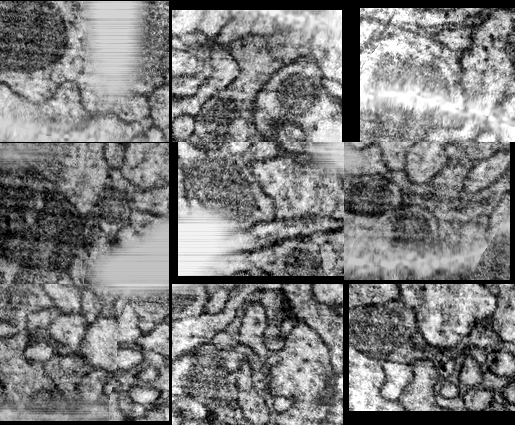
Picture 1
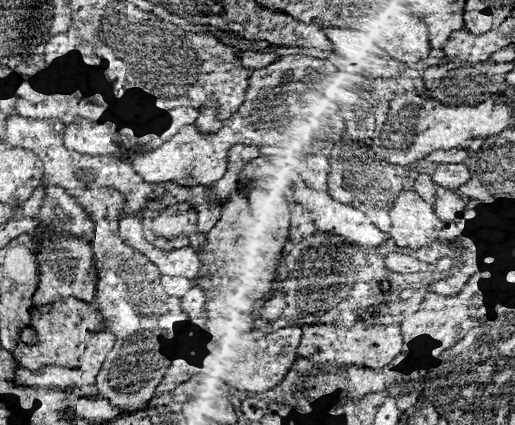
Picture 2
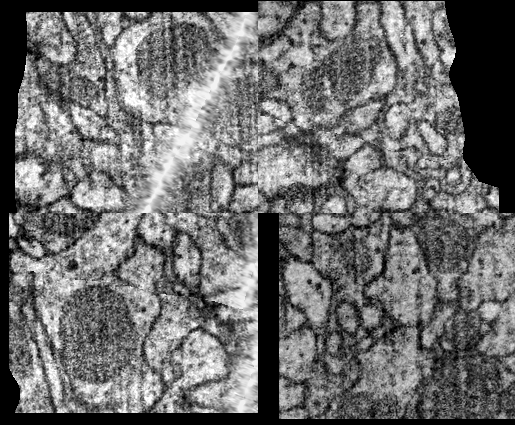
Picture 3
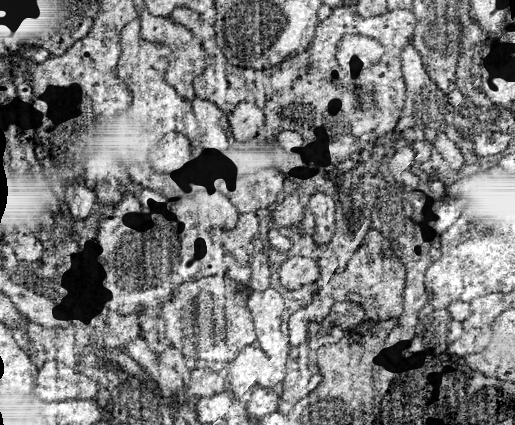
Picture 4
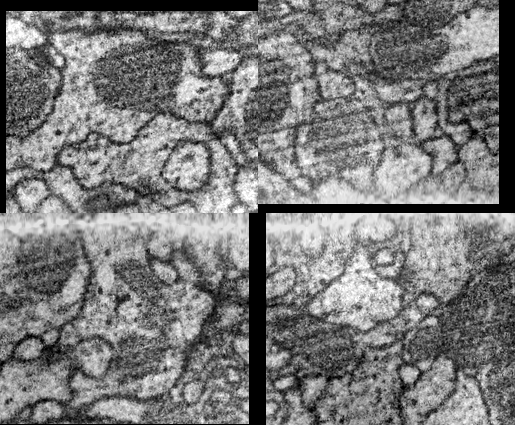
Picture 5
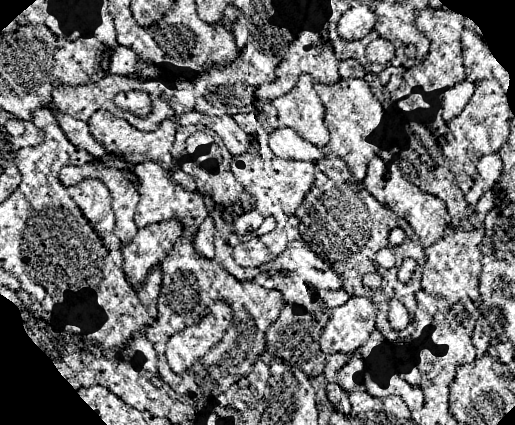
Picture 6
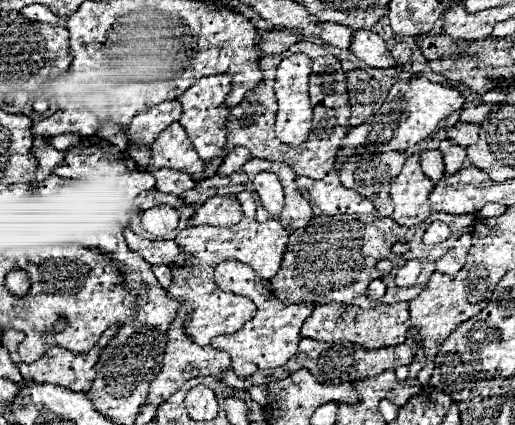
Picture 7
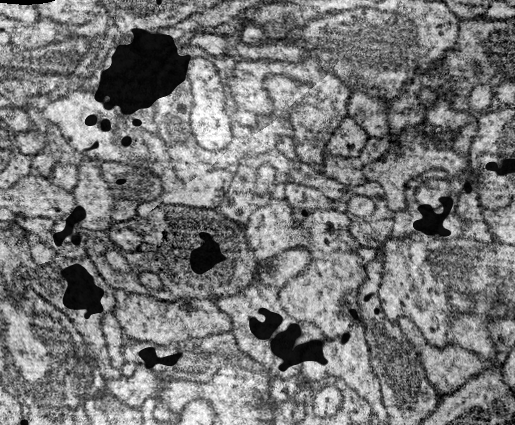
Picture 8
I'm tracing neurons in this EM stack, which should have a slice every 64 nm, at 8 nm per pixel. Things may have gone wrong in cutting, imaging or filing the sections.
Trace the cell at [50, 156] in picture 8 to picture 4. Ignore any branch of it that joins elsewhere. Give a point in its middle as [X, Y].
[264, 400]

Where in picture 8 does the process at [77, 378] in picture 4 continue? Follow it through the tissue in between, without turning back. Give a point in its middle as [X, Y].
[72, 2]

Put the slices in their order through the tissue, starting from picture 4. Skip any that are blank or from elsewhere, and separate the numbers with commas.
4, 5, 3, 1, 2, 6, 7, 8

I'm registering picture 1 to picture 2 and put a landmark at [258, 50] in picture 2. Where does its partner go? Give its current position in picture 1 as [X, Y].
[443, 27]

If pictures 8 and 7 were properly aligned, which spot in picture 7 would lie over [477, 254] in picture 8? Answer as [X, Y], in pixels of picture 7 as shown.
[33, 265]

